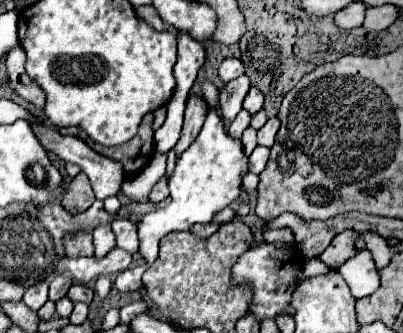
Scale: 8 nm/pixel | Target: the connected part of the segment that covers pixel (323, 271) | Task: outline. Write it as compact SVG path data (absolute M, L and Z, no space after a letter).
M307 259L305 267L303 267L303 275L305 277L317 277L317 275L327 275L331 271L331 267L327 267L323 261L319 259Z

